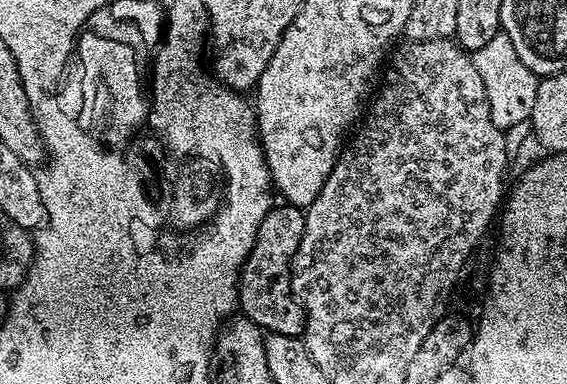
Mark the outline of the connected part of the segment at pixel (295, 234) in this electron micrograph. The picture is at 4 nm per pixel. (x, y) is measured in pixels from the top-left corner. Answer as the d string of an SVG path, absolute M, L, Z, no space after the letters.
M287 202L281 205L273 206L262 218L262 226L258 226L258 238L254 238L254 246L240 272L238 308L265 333L300 336L306 317L292 294L292 259L302 242L304 212Z

